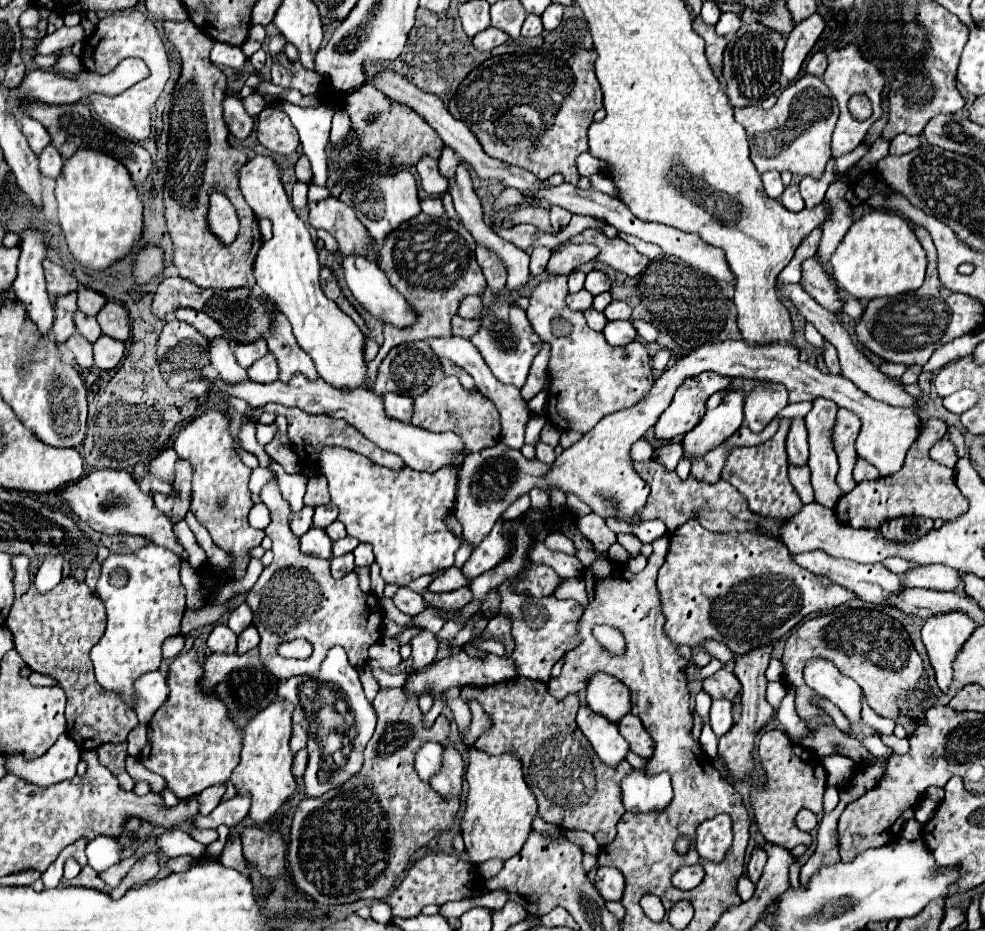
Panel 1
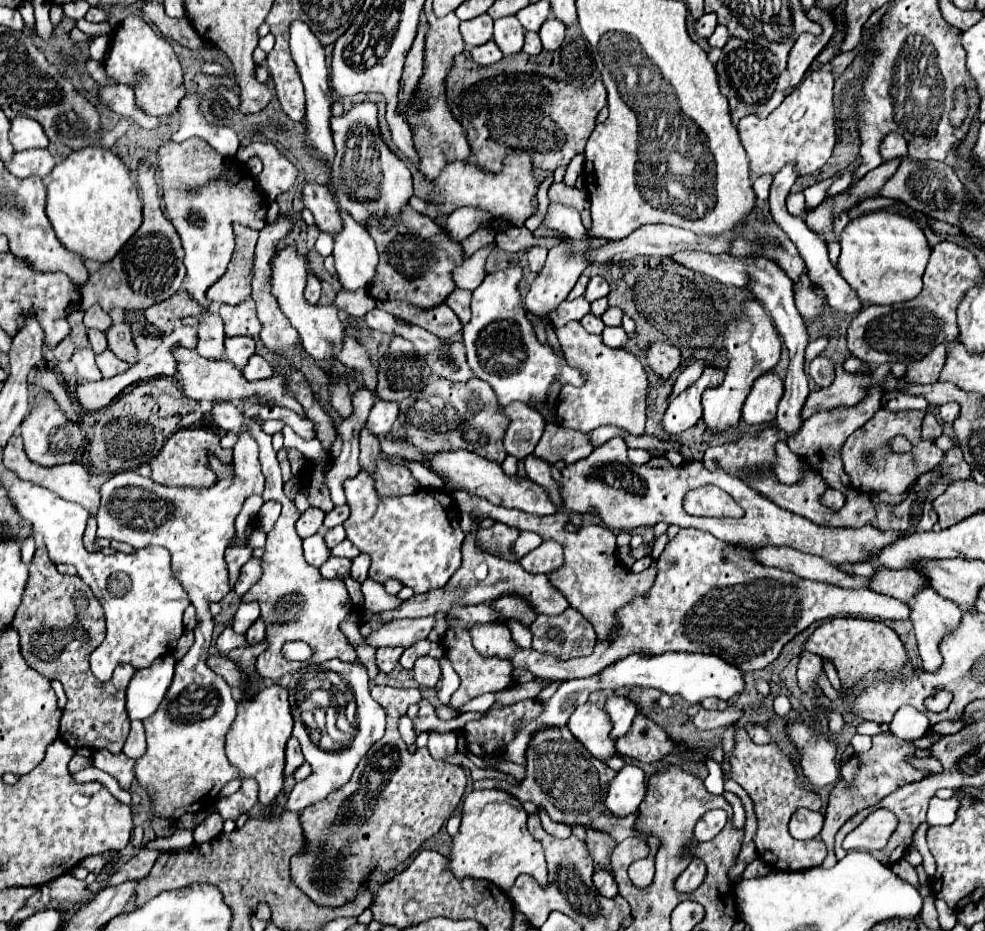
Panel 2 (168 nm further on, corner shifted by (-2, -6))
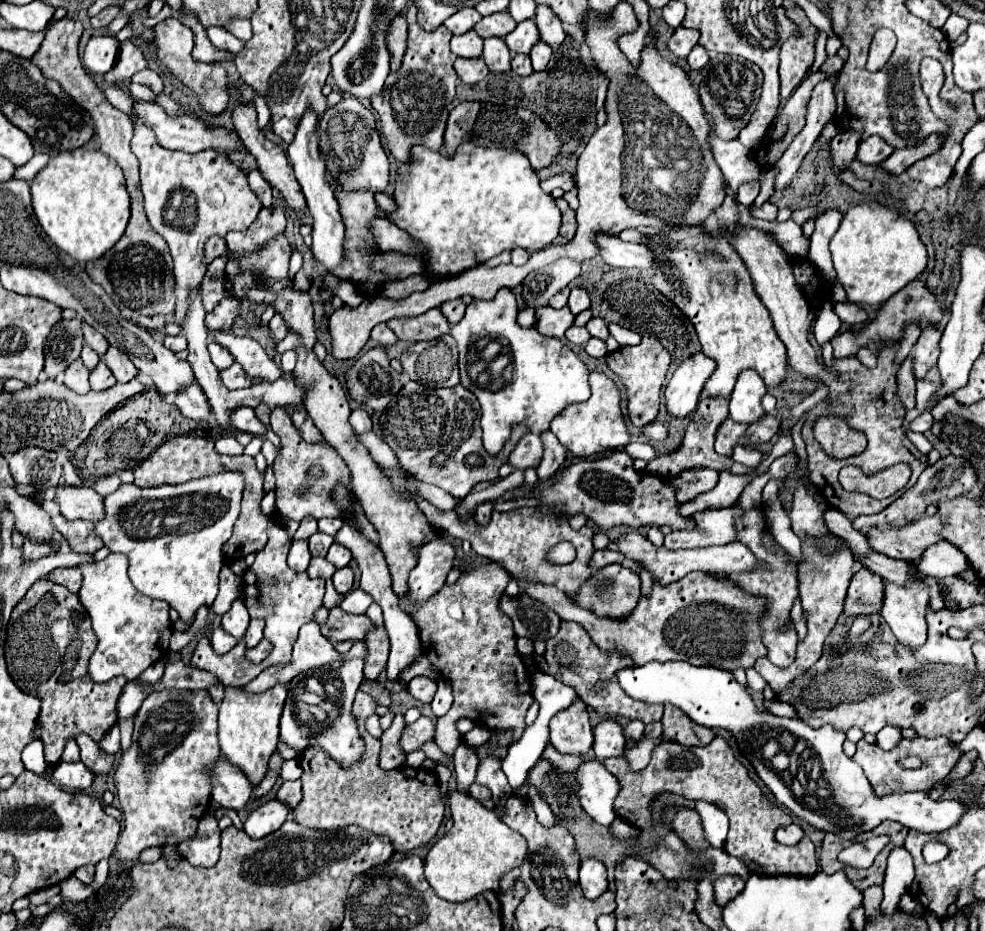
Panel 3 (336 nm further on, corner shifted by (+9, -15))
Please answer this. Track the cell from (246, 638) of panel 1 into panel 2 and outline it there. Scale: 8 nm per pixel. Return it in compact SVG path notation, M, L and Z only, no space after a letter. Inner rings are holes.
M257 618L257 622L253 622L253 626L247 630L247 642L257 644L261 640L265 640L265 622Z

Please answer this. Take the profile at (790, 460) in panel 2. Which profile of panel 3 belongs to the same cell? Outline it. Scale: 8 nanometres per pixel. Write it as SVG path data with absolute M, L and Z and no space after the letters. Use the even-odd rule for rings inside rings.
M740 445L736 451L734 451L734 457L732 457L736 463L742 463L744 467L758 467L760 461L764 459L764 453L758 451L756 447L744 447Z

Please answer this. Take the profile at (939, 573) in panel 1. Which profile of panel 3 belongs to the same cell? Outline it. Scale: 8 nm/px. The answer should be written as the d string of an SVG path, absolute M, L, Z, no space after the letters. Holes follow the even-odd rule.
M862 567L850 581L844 603L846 615L874 615L884 605L884 581L880 575Z

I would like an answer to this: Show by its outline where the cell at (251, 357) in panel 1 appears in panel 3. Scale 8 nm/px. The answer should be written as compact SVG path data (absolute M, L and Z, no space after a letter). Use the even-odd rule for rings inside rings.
M212 341L212 343L208 345L208 351L210 351L210 357L212 357L212 363L214 363L220 371L234 365L232 353L230 353L226 347L222 347L222 345L218 345L218 343Z

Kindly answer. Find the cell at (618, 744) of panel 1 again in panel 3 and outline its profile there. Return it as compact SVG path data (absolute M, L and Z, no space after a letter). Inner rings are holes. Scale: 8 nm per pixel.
M576 701L572 707L568 707L568 711L552 717L550 743L564 755L586 755L592 749L594 733L588 721L586 705L582 701Z

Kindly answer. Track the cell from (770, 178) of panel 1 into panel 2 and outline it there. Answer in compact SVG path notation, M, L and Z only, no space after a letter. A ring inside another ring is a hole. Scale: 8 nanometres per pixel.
M755 176L753 178L753 190L755 190L755 198L759 200L759 202L763 202L763 200L767 200L769 198L769 186L771 186L771 182L773 182L773 176Z

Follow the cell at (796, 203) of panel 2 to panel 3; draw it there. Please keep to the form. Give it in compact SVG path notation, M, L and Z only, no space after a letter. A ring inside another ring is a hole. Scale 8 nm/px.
M766 201L760 209L750 209L750 215L752 217L758 217L758 219L766 219L766 221L776 221L776 215L778 215L778 207L770 201Z

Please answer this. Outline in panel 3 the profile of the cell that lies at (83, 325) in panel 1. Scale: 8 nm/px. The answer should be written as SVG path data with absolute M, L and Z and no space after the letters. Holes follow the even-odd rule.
M84 345L80 359L82 359L82 363L84 363L88 369L94 369L94 367L98 365L98 361L100 361L100 355L98 355L96 351L92 351L92 347Z

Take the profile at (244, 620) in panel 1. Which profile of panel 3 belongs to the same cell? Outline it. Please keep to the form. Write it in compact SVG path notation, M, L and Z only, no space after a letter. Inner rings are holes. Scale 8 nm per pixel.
M236 599L232 603L232 609L226 615L222 615L222 629L236 639L244 637L248 623L250 623L250 615L248 615L242 599Z

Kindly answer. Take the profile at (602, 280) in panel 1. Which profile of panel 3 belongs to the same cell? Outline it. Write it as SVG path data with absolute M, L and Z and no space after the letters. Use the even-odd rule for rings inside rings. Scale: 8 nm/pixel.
M572 289L570 293L570 299L568 299L568 307L574 315L578 315L580 311L588 309L590 307L590 297L588 297L588 291L584 289Z

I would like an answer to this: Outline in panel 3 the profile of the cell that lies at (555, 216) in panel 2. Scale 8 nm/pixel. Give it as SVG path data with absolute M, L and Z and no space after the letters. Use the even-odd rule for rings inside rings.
M464 141L454 157L446 157L438 151L428 151L428 147L412 147L412 161L400 165L394 201L398 211L390 219L414 239L422 241L426 247L424 263L434 279L454 277L466 269L472 269L490 257L516 247L522 247L530 253L548 247L560 231L562 215L556 209L550 195L540 189L538 173L530 167L526 155L520 151L504 149L484 149L470 141Z

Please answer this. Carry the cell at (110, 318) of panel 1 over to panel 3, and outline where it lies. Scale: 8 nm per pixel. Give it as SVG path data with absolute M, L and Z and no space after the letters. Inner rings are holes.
M108 347L108 351L104 353L102 361L108 365L108 369L114 373L114 377L120 381L120 383L126 383L130 381L132 377L136 377L136 367L132 367L132 361L124 355L124 351L120 351L118 347Z

